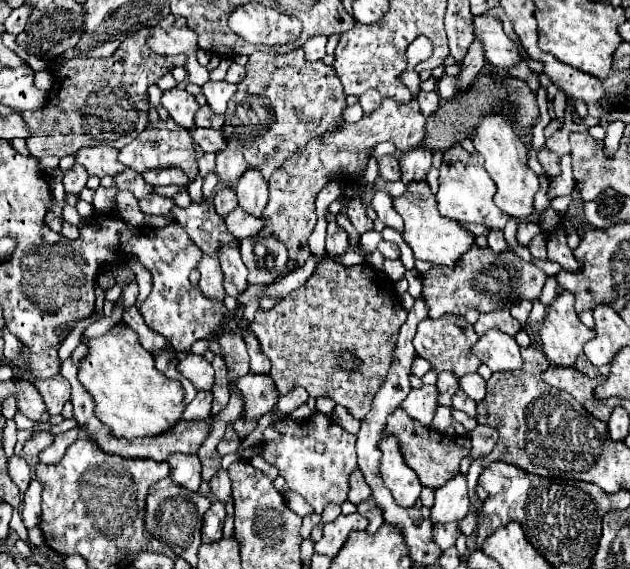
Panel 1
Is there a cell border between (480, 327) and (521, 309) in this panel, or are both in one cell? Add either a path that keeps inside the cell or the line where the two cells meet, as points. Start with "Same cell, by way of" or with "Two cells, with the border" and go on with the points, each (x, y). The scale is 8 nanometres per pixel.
Two cells, with the border (510, 309), (511, 315), (524, 326)

